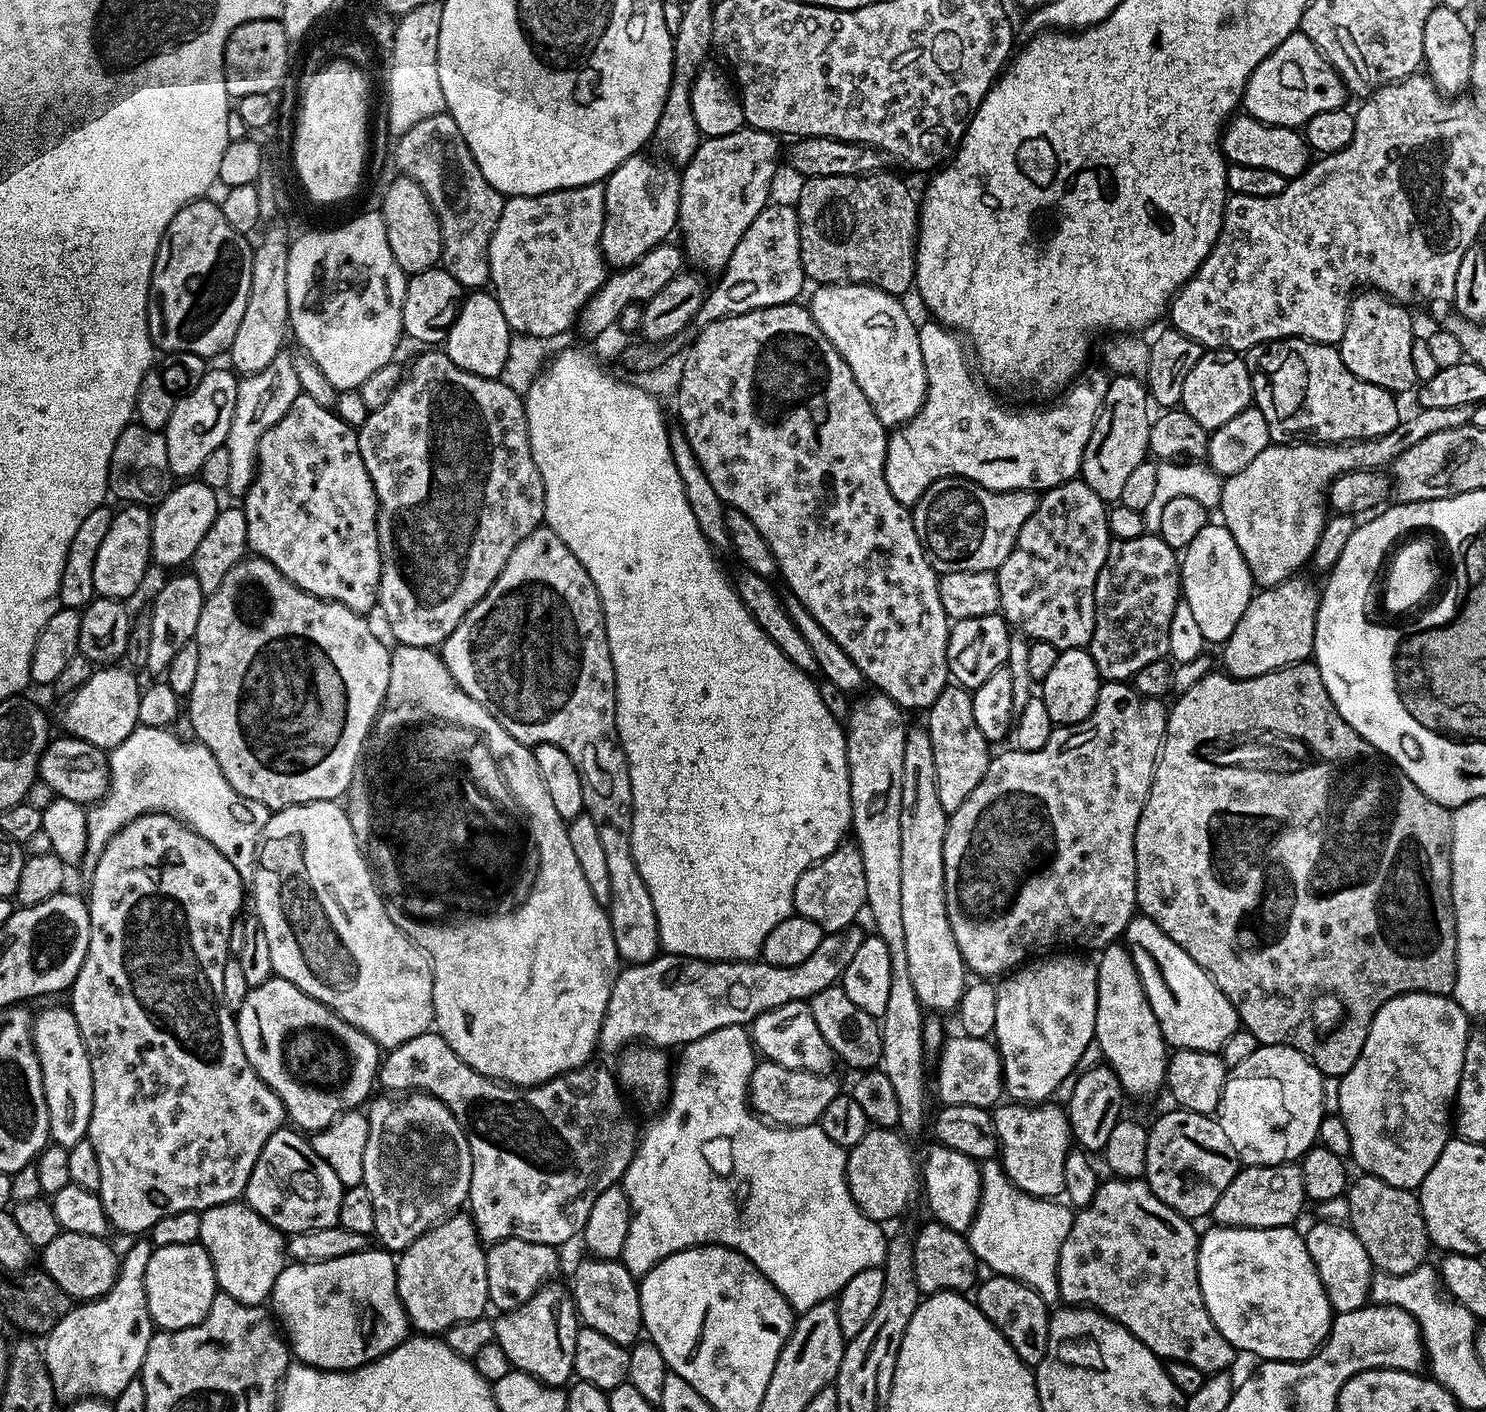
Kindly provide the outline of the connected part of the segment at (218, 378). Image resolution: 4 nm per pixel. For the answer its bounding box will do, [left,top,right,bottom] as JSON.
[163,367,238,477]

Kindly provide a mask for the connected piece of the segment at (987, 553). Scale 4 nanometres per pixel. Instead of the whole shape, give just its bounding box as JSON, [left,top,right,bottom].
[910,476,1040,572]

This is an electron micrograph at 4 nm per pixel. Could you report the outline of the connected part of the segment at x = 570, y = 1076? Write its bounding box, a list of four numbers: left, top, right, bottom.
[378,1030,638,1246]

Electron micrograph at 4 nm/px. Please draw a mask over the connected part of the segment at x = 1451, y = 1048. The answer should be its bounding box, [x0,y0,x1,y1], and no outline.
[1338,992,1470,1190]

